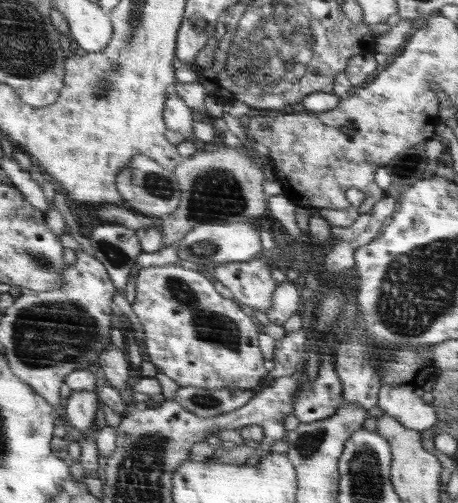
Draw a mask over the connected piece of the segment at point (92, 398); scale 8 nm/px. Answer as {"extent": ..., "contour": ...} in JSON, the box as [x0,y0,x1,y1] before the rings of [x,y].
{"extent":[67,391,97,435],"contour":[[[73,391],[67,397],[67,426],[74,435],[82,435],[91,432],[95,424],[95,408],[97,408],[97,396],[95,391]]]}

